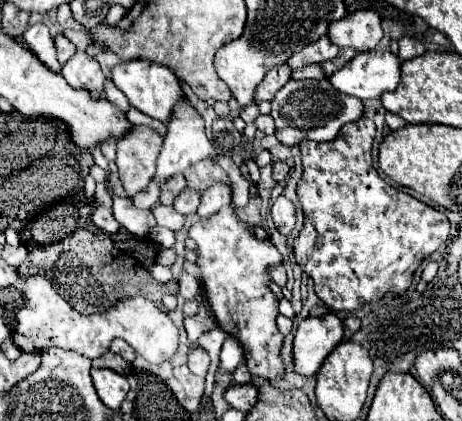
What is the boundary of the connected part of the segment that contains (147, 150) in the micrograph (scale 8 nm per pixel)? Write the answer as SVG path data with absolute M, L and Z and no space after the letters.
M134 126L118 140L116 164L124 190L134 196L154 178L156 158L160 154L164 136L152 126Z

